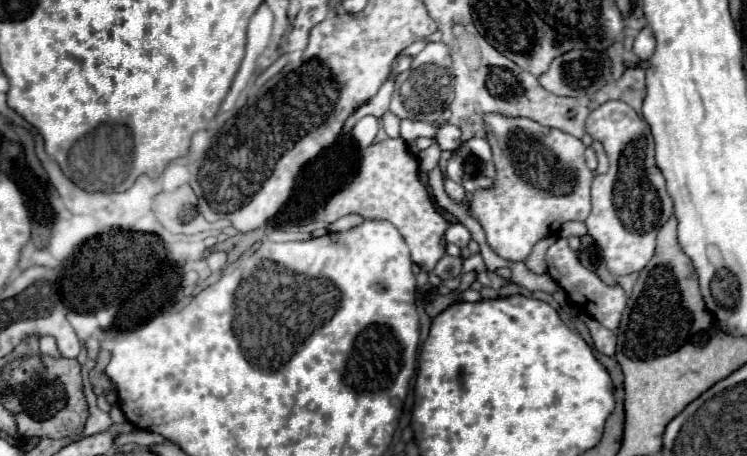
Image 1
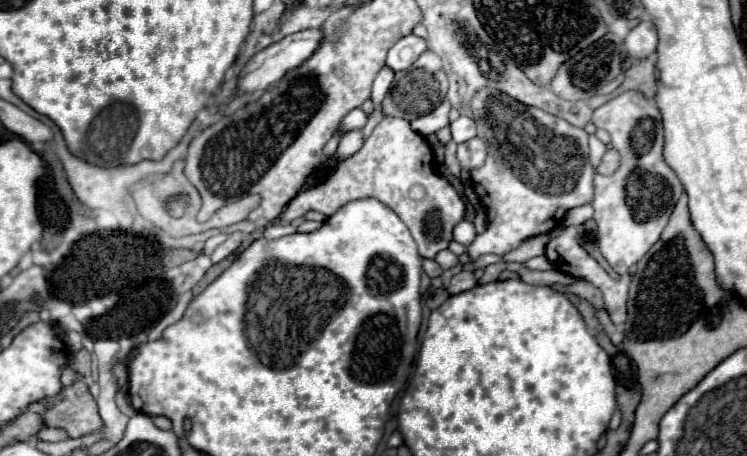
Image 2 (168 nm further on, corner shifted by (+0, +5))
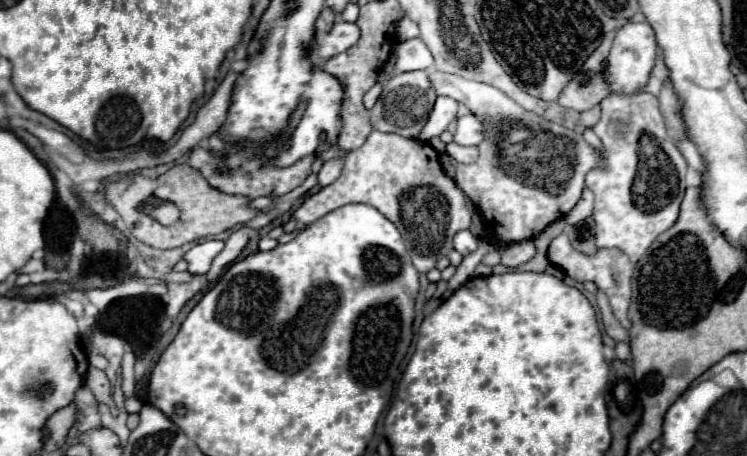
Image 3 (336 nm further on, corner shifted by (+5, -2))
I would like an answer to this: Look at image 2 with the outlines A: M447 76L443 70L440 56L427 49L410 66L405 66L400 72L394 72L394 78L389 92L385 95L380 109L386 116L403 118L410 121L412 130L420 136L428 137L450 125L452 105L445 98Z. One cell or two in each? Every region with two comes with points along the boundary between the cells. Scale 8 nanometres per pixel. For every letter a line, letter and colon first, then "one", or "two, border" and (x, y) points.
A: two, border (443, 101), (431, 111), (419, 115), (410, 121)

